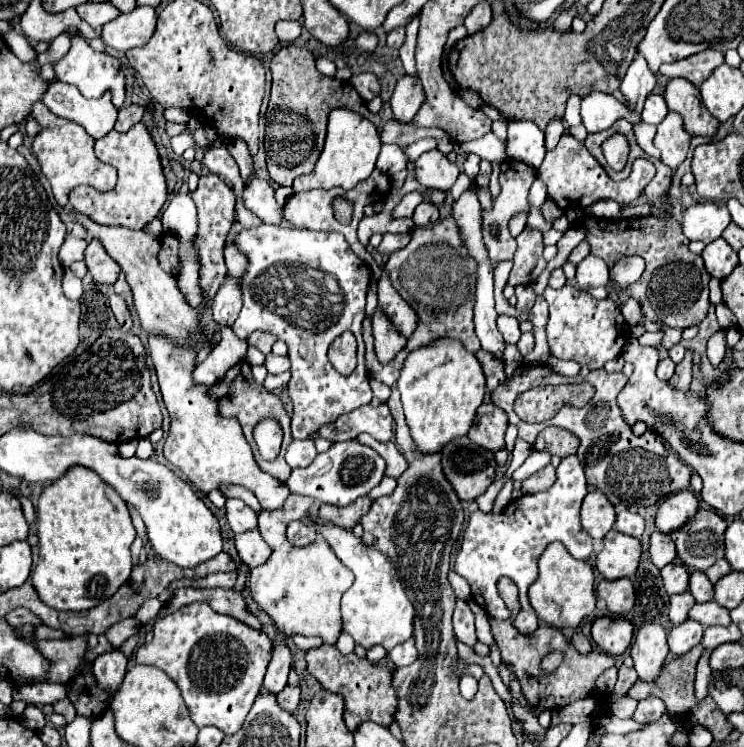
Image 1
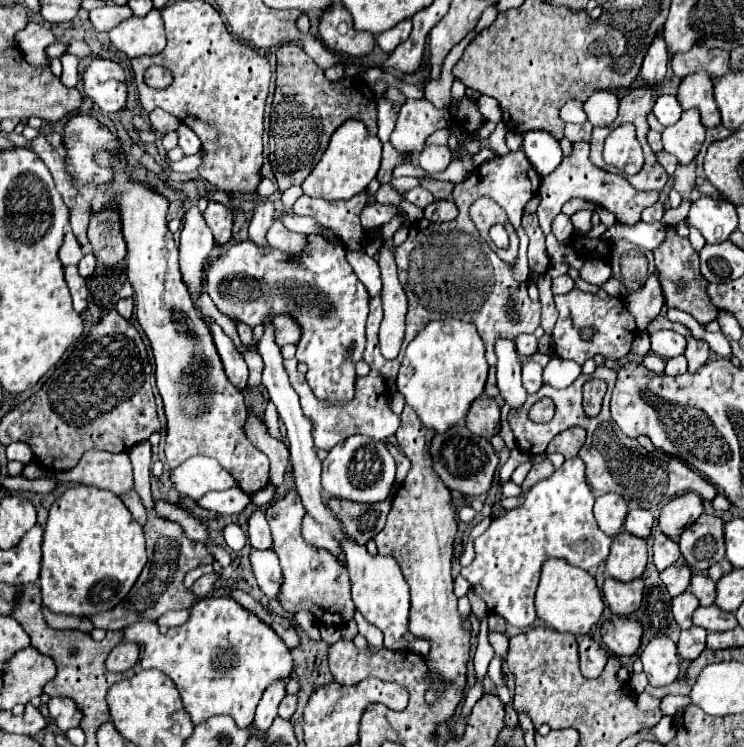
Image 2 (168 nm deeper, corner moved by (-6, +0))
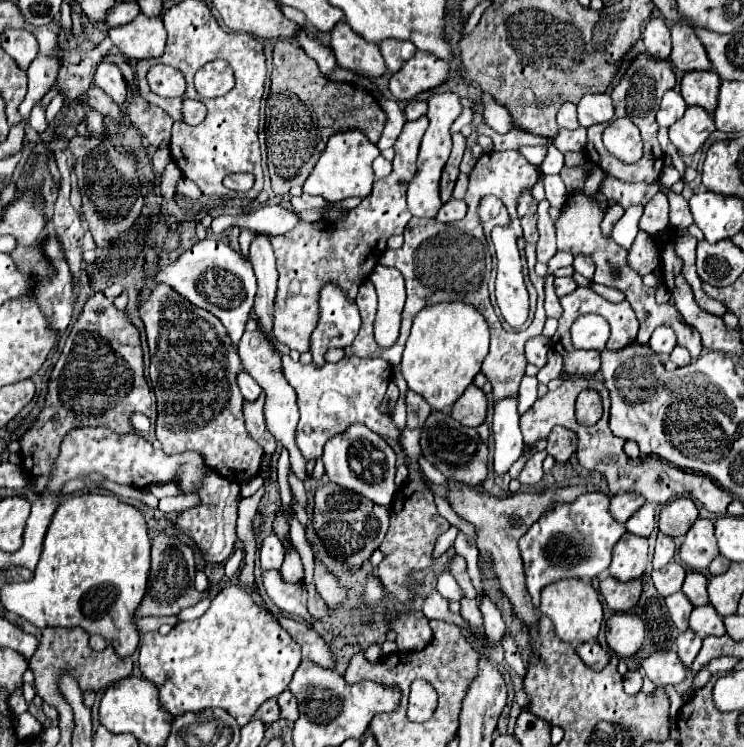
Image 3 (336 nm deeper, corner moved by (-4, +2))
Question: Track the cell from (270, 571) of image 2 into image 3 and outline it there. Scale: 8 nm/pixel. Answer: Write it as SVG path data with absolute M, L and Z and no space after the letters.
M264 571L264 589L272 603L290 615L298 615L306 622L314 622L316 618L312 617L306 609L306 587L302 583L286 583L280 577L280 571Z

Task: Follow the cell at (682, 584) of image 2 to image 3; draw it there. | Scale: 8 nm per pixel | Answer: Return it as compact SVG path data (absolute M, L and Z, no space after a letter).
M676 561L668 563L668 567L664 567L664 569L658 569L658 571L654 569L652 571L652 583L662 597L668 597L668 595L680 591L680 587L684 583L684 577L686 577L686 571Z

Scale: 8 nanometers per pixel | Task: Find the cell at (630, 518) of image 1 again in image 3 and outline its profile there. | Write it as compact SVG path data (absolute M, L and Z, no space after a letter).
M644 505L640 507L628 521L626 521L626 529L634 535L640 537L648 537L654 529L654 507L652 505Z

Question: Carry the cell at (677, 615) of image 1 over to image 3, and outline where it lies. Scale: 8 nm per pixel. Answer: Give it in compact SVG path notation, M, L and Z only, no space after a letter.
M682 591L678 593L672 593L672 597L666 597L666 607L670 611L670 617L674 621L674 625L680 629L680 631L686 631L688 629L688 617L692 613L692 603L686 599L686 595Z

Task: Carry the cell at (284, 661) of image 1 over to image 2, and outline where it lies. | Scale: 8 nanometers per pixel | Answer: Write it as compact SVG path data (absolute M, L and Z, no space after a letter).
M274 681L274 685L270 685L270 689L266 689L266 693L262 695L256 709L256 719L254 719L258 727L268 729L268 725L274 721L280 701L286 697L286 683L288 681Z

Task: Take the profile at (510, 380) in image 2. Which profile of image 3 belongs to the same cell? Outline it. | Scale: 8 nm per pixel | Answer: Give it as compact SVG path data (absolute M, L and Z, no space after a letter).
M518 397L496 403L492 435L494 435L494 461L492 461L494 471L498 475L504 475L524 449L518 419Z

